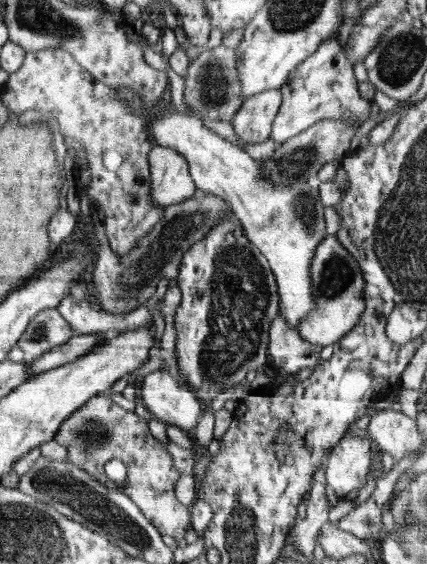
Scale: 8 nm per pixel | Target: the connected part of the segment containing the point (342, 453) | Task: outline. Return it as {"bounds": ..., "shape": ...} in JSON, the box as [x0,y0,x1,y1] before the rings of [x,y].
{"bounds":[324,436,371,499],"shape":[[[346,436],[335,445],[327,457],[324,474],[338,499],[357,493],[369,481],[371,458],[369,438]]]}

